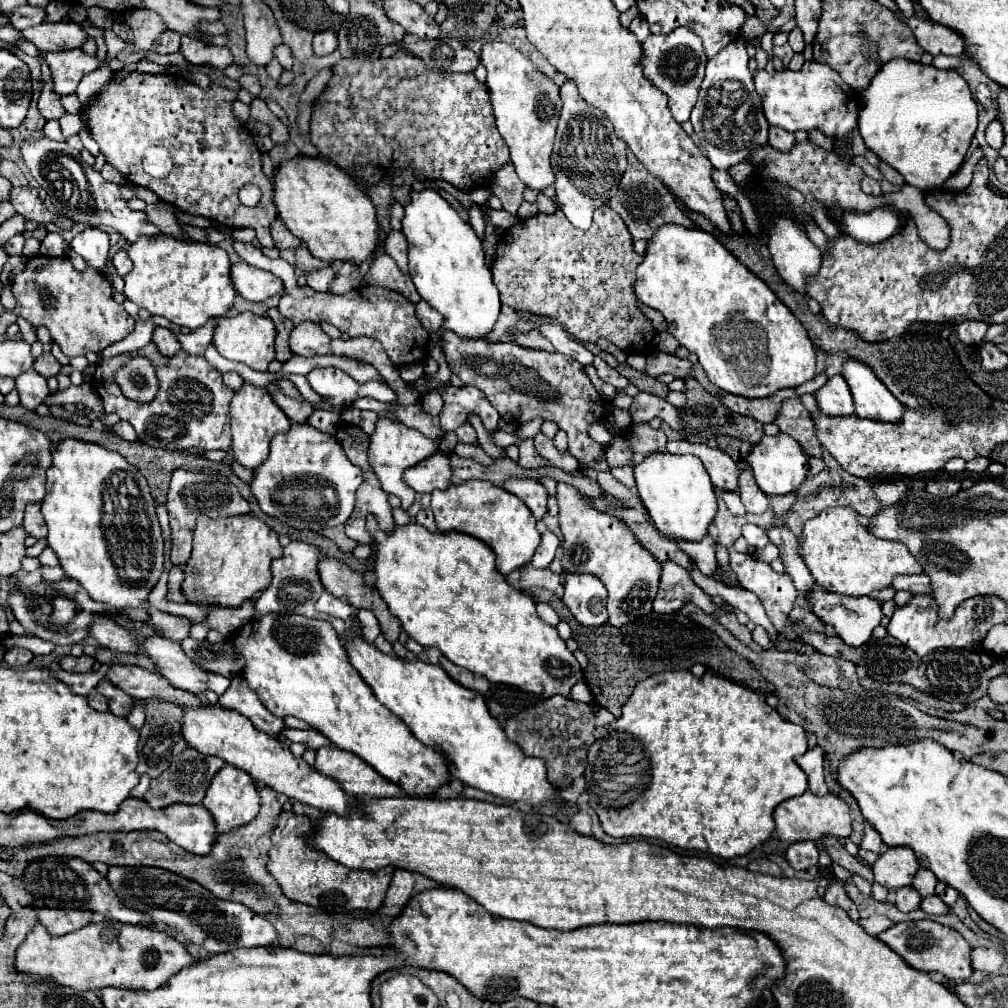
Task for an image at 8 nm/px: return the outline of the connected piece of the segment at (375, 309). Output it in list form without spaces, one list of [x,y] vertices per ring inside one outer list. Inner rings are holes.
[[[234,240],[234,250],[240,254],[240,258],[256,268],[264,268],[270,270],[272,274],[276,274],[278,278],[284,280],[286,290],[280,298],[278,310],[284,318],[292,320],[294,324],[300,324],[304,320],[312,320],[312,322],[328,322],[332,326],[336,326],[340,332],[348,334],[348,336],[368,336],[378,340],[384,346],[384,352],[388,354],[388,358],[392,360],[394,366],[402,366],[402,364],[412,364],[412,362],[422,362],[428,354],[428,342],[430,342],[430,334],[428,330],[422,328],[420,320],[416,318],[414,306],[410,304],[410,300],[406,300],[400,292],[392,290],[392,288],[384,288],[384,286],[362,286],[356,288],[348,294],[328,294],[328,292],[314,292],[308,286],[298,286],[298,280],[294,276],[294,266],[290,266],[284,258],[268,258],[264,256],[258,248],[254,248],[248,242],[236,242]]]

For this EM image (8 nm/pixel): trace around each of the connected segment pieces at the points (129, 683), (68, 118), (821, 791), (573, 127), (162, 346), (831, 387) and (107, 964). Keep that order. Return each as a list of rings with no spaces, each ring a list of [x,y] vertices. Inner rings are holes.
[[[112,664],[106,678],[110,682],[114,682],[120,690],[124,690],[126,694],[130,694],[132,698],[160,698],[178,706],[202,706],[202,698],[196,696],[194,692],[186,692],[180,688],[170,686],[170,682],[152,672],[152,670],[144,670],[138,666],[122,666],[122,664]]]
[[[64,114],[60,118],[60,130],[64,138],[70,138],[82,130],[82,118],[78,114]]]
[[[814,746],[806,754],[796,756],[794,760],[806,772],[810,792],[814,792],[816,796],[828,794],[828,786],[824,780],[824,750],[820,750],[820,746]]]
[[[566,82],[560,88],[560,98],[562,114],[550,158],[556,172],[556,202],[576,228],[588,230],[594,210],[608,204],[608,198],[618,192],[620,178],[626,170],[626,144],[614,134],[614,128],[608,124],[606,116],[580,98],[572,82]]]
[[[158,326],[154,330],[154,334],[152,334],[152,342],[158,346],[160,354],[164,354],[164,356],[172,356],[172,354],[176,354],[180,350],[178,336],[172,330],[168,330],[168,328],[160,328]]]
[[[832,376],[828,382],[814,394],[818,400],[818,406],[828,416],[840,416],[840,414],[854,414],[854,402],[852,392],[848,390],[848,382],[844,382],[844,376]]]
[[[112,920],[88,924],[58,938],[50,936],[42,924],[36,924],[16,950],[16,968],[20,972],[36,978],[52,976],[62,986],[76,990],[100,990],[106,986],[126,990],[156,990],[178,970],[194,962],[196,958],[186,950],[186,946],[168,936],[164,930]]]

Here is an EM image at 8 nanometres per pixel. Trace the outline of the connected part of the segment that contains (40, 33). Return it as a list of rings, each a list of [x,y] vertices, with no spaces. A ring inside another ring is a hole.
[[[42,22],[40,26],[22,30],[22,34],[44,54],[82,48],[82,44],[88,40],[88,32],[76,22],[58,22],[58,24]]]

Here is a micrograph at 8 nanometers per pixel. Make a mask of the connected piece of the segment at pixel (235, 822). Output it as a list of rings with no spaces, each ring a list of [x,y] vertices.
[[[224,764],[216,772],[216,778],[212,778],[210,788],[208,788],[202,804],[212,812],[214,822],[216,822],[216,832],[222,834],[222,832],[228,832],[240,824],[254,820],[258,810],[260,810],[260,796],[258,796],[258,790],[256,790],[252,776],[248,776],[244,770],[238,770],[234,766]]]

